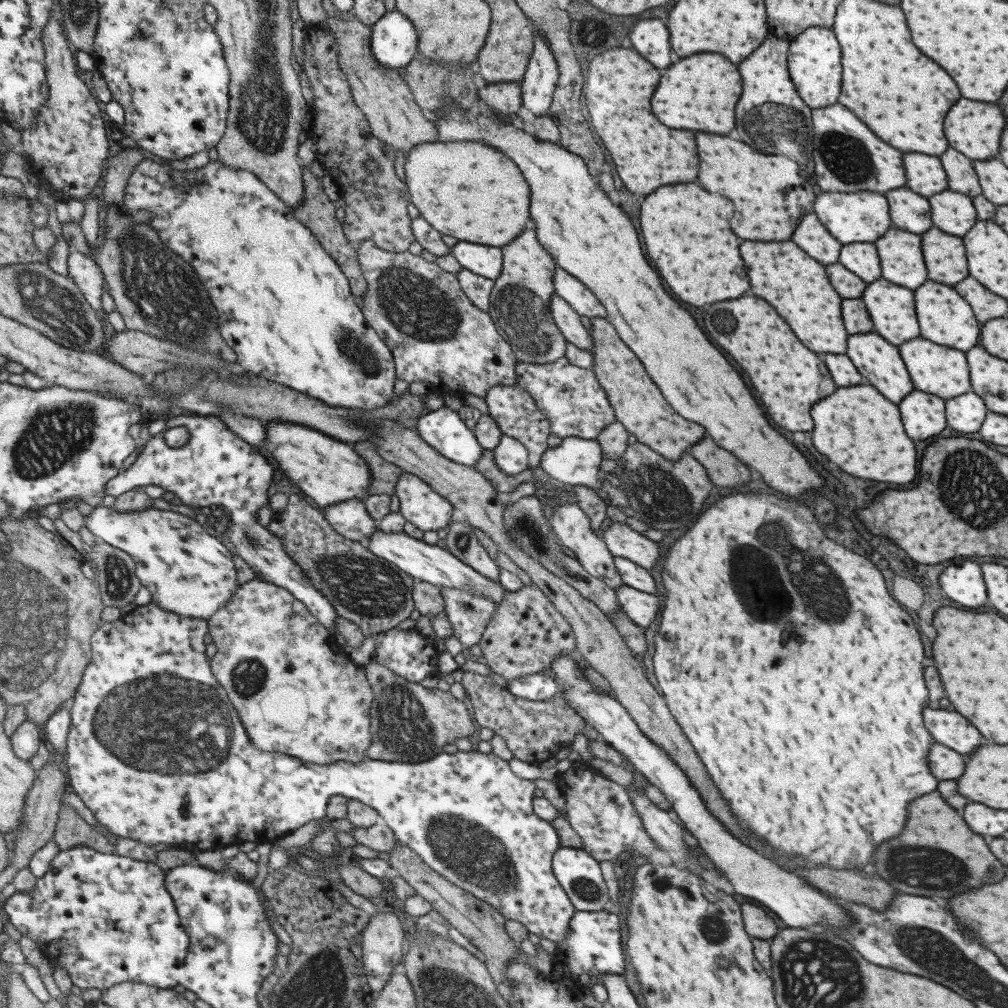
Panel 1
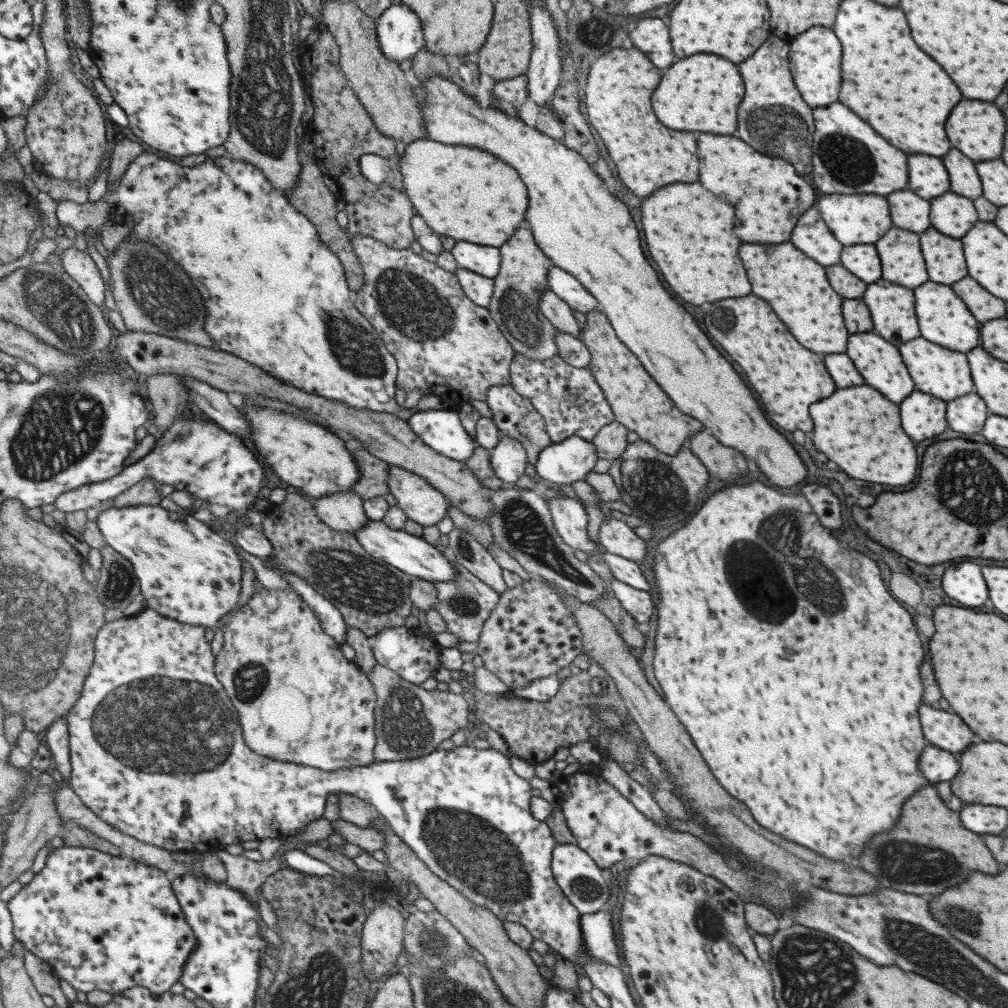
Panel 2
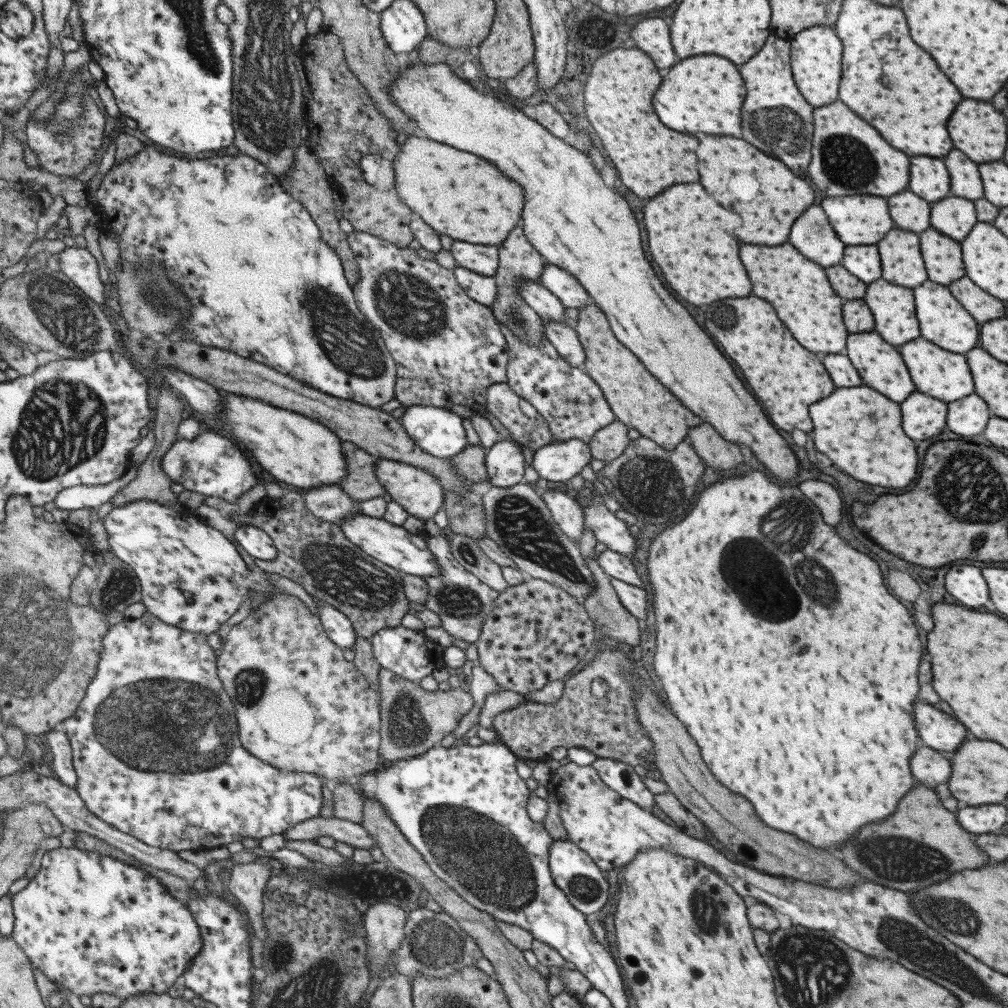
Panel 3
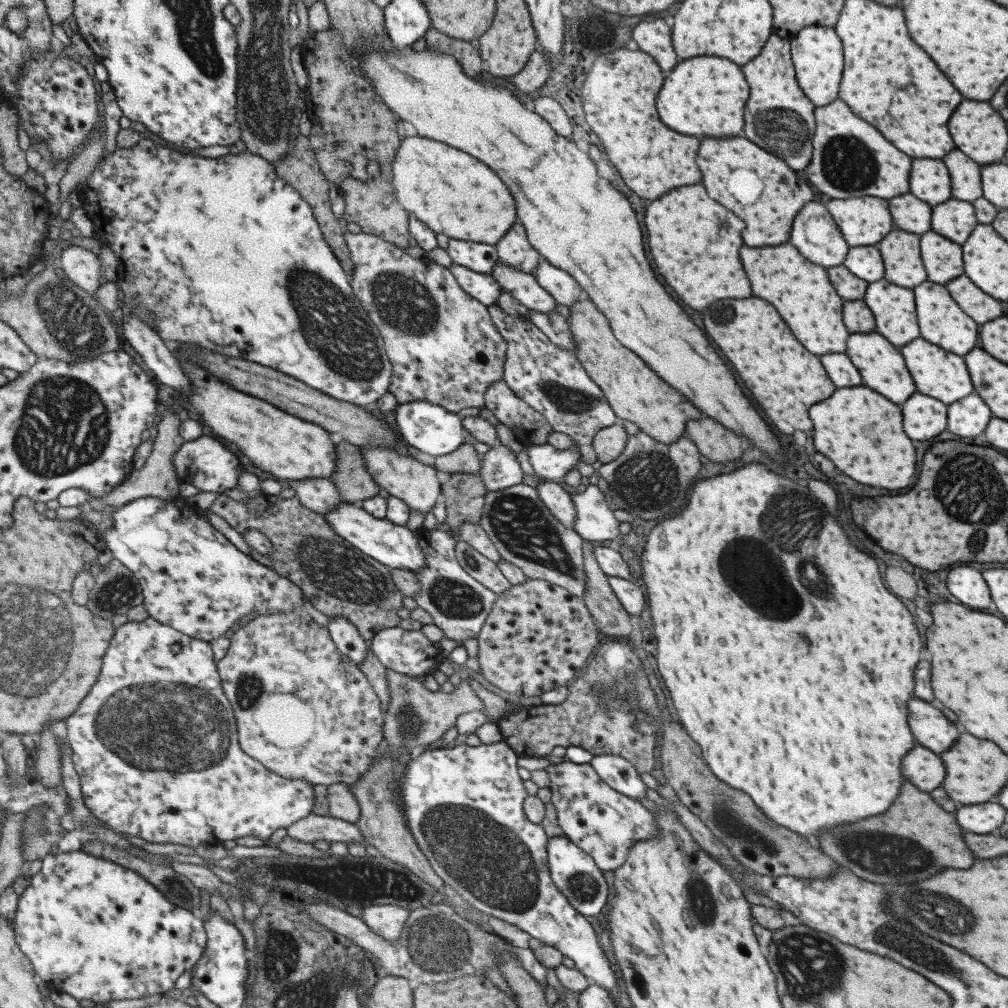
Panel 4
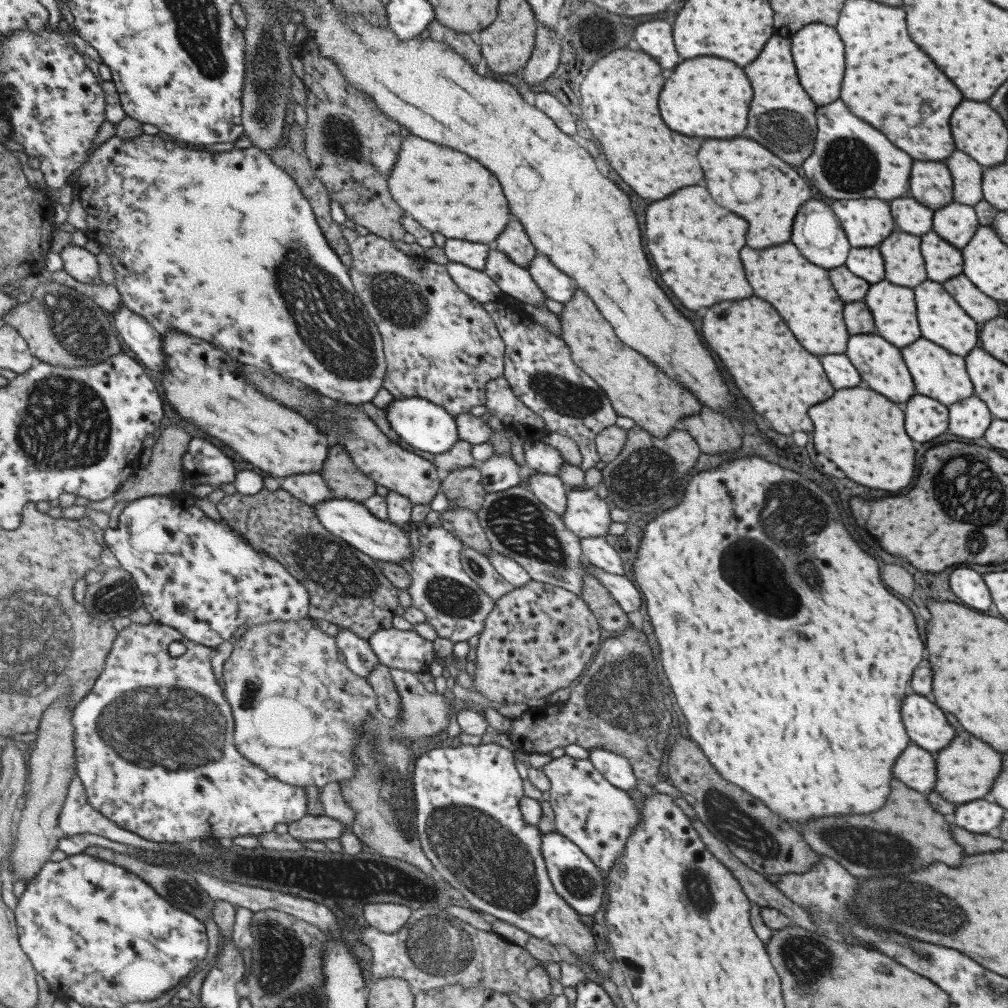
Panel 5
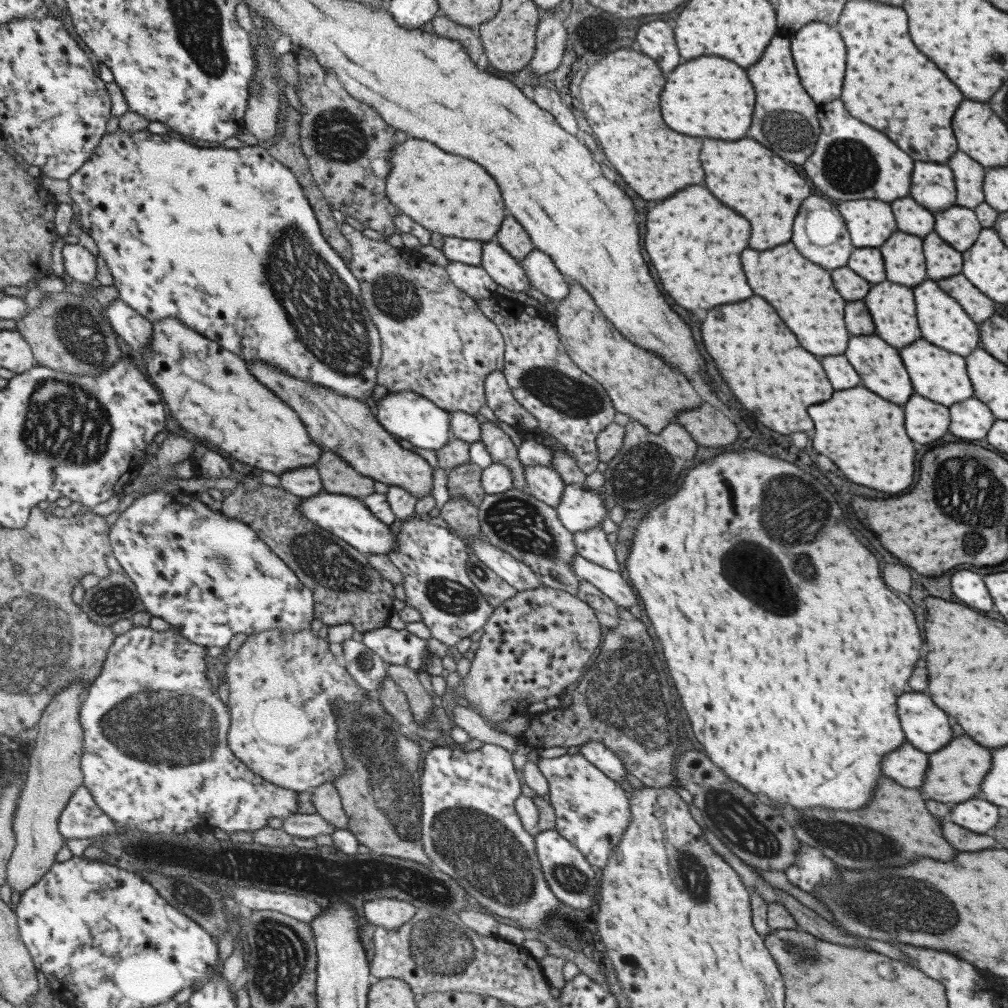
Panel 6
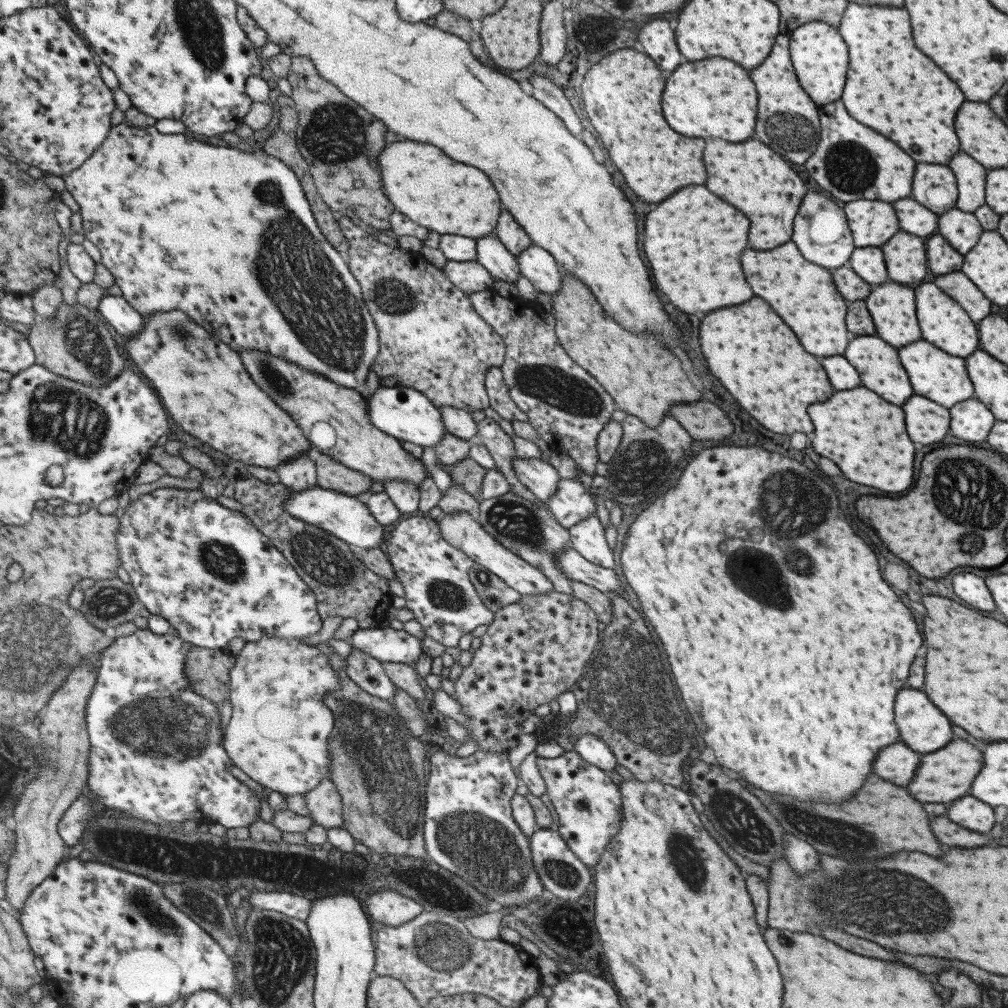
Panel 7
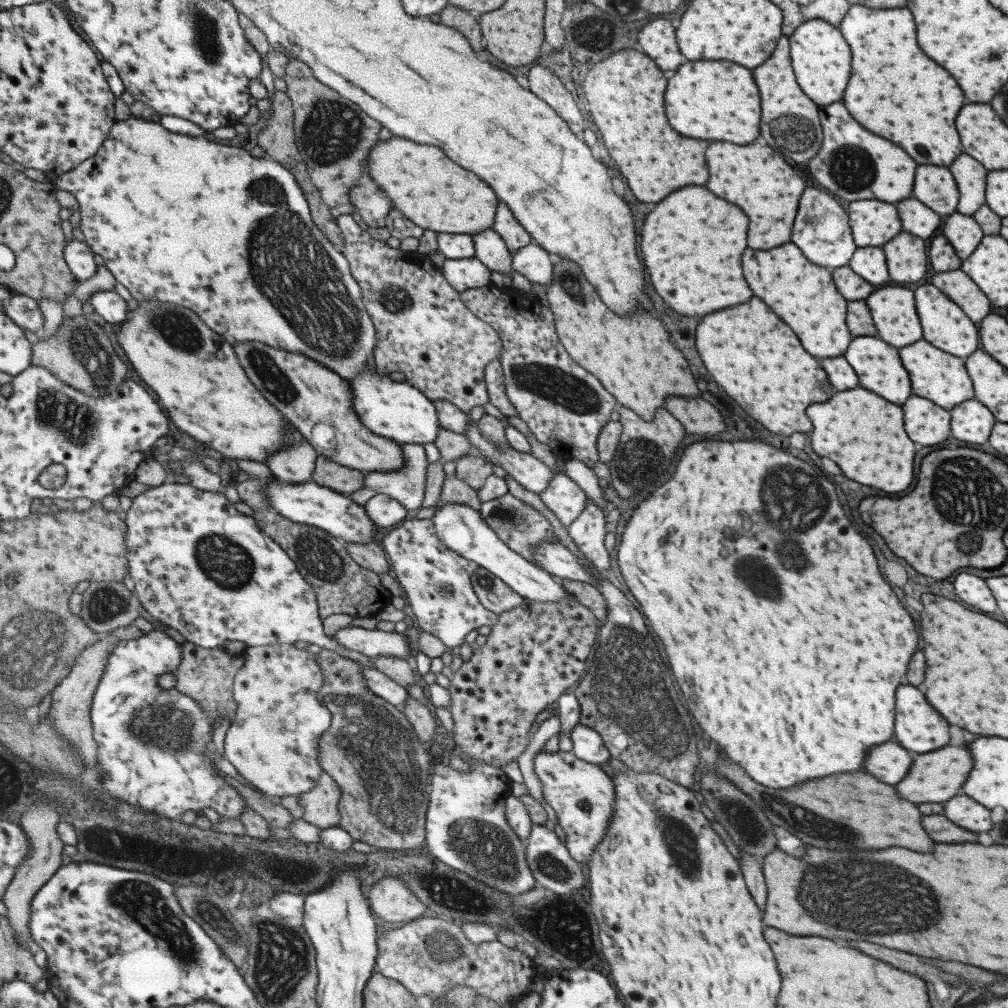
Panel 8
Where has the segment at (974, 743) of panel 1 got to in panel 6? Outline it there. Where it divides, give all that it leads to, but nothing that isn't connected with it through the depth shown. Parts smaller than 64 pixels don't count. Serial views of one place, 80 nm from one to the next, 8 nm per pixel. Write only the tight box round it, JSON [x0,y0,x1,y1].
[897,692,951,754]

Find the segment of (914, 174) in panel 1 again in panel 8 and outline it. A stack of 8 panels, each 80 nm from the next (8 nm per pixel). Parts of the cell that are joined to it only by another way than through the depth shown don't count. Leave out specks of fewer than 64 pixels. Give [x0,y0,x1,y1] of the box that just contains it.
[913,166,958,214]

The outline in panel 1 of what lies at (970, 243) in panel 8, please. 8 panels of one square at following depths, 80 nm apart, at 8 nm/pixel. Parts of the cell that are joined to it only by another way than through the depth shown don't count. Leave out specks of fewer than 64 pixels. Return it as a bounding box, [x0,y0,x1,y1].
[929,192,978,236]

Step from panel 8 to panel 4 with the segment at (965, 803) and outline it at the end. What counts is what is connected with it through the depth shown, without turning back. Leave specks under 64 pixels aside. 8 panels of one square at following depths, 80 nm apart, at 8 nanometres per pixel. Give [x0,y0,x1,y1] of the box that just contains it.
[955,804,1005,834]

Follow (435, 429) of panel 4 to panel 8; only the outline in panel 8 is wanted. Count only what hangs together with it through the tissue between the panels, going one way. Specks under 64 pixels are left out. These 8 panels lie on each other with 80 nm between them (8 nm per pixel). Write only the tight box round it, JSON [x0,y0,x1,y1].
[350,362,442,444]

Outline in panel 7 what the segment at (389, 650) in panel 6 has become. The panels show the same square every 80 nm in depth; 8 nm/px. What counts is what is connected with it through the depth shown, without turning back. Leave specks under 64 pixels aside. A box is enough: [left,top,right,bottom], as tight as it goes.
[349,628,425,668]

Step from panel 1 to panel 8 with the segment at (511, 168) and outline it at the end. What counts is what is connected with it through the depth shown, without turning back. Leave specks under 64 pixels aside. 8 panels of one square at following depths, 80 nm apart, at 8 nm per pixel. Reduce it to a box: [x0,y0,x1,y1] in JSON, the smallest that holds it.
[371,138,497,234]

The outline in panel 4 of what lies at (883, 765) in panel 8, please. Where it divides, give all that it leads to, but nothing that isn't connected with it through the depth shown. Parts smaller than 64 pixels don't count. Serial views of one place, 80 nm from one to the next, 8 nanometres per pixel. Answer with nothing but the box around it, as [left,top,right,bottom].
[901,746,945,792]

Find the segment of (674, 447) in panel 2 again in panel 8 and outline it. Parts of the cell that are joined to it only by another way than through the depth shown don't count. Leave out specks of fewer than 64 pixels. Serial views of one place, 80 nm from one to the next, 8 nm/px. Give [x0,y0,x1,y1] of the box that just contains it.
[545,258,697,422]

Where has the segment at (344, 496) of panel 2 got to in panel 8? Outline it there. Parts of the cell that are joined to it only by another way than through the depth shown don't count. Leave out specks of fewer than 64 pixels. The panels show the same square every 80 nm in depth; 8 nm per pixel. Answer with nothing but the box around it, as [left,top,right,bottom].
[266,427,320,483]

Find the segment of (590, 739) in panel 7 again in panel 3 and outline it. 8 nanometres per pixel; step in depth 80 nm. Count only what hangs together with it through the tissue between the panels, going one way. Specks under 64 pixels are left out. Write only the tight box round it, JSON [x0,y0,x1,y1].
[590,757,655,813]

